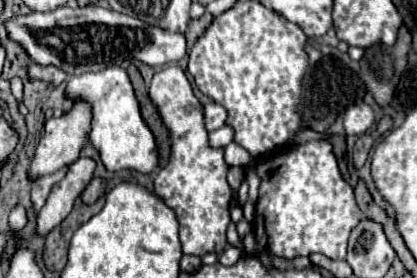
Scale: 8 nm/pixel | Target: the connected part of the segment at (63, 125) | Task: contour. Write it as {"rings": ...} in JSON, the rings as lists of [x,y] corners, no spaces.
{"rings":[[[75,100],[71,110],[63,112],[59,118],[49,118],[45,122],[45,134],[41,136],[39,146],[35,150],[35,158],[29,166],[29,178],[53,174],[53,172],[61,170],[63,166],[69,166],[71,162],[75,162],[79,158],[83,146],[89,142],[91,120],[93,120],[93,110],[91,110],[91,104],[85,100]]]}

